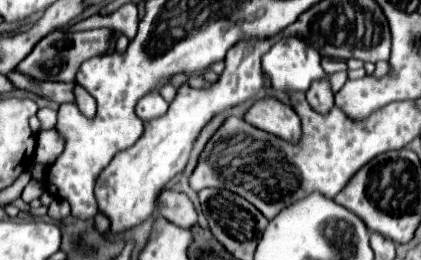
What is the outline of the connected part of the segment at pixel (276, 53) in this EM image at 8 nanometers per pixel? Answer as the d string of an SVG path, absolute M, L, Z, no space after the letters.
M286 36L284 40L278 40L276 44L272 44L272 48L262 56L262 68L270 76L272 88L278 92L286 92L286 90L306 92L310 88L312 80L318 80L318 78L328 78L332 84L332 90L338 92L344 86L344 82L348 80L346 72L326 74L320 66L320 54L310 44L304 44L304 40L294 38L294 36Z

